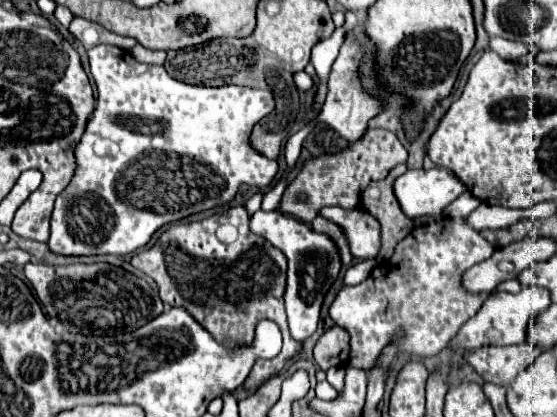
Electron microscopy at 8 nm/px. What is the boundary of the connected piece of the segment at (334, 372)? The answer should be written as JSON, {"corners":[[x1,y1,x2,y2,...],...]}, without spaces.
{"corners":[[332,367,326,371,328,375,328,383,338,391,340,387,344,387,344,367]]}

